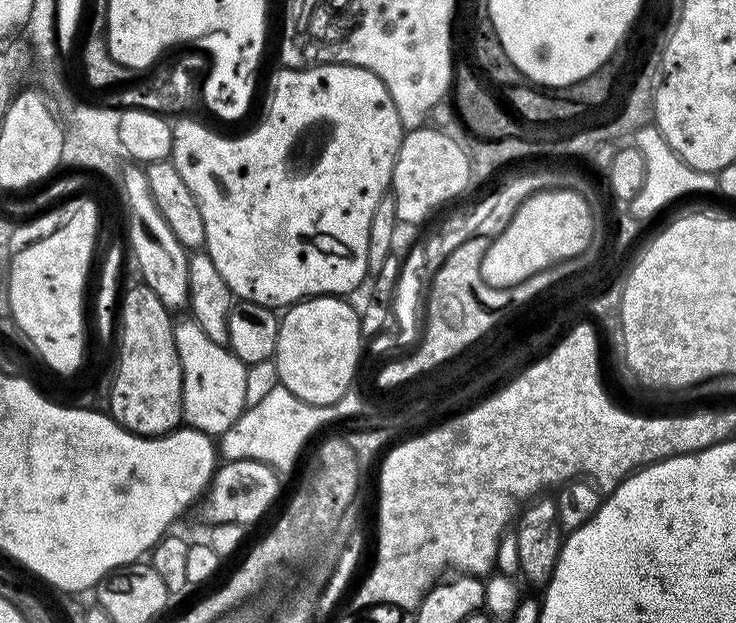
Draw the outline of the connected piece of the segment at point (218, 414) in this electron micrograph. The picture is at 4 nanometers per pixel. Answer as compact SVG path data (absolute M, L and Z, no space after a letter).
M191 318L177 321L173 325L173 332L175 350L182 370L183 421L191 428L211 436L219 436L237 421L247 407L247 365L225 345L211 342Z

